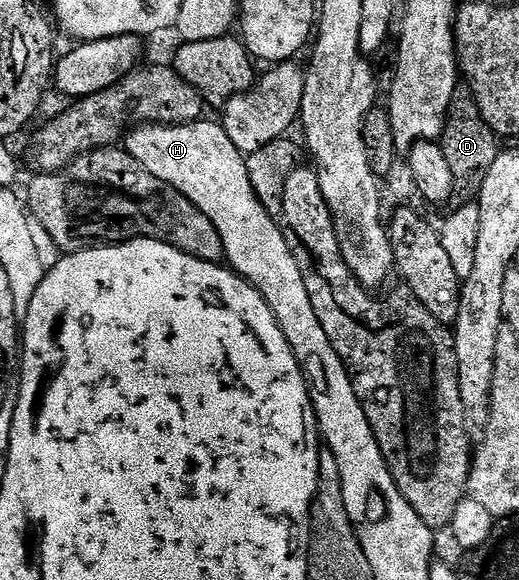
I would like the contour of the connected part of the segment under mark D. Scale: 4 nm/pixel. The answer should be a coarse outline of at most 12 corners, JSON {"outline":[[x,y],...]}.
{"outline":[[468,88],[452,93],[439,145],[454,195],[472,201],[501,151]]}

